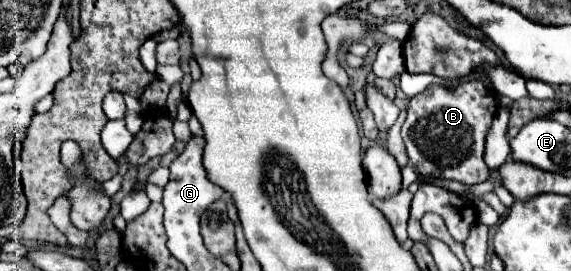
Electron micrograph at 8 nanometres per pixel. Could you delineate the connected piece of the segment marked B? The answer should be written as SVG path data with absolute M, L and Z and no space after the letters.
M479 80L459 84L455 92L431 84L427 90L413 96L407 108L407 120L401 128L411 166L421 176L457 180L467 186L485 182L489 178L489 168L483 162L485 136L497 112L497 100L493 96L495 94L489 88L483 88Z

